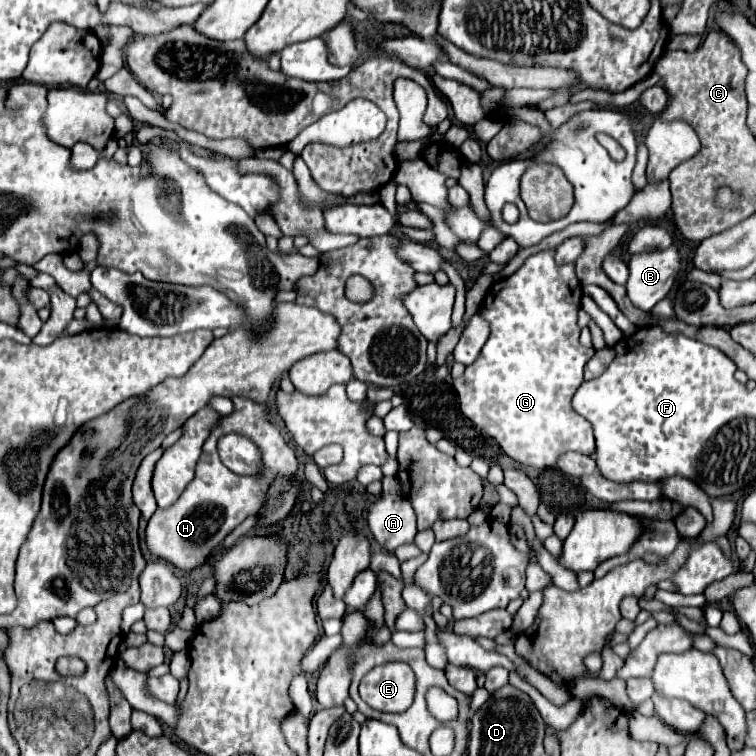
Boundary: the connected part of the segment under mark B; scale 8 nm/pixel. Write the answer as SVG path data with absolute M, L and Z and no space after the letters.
M675 246L631 256L629 280L625 284L629 300L637 308L649 312L659 300L669 294L679 266L679 254Z

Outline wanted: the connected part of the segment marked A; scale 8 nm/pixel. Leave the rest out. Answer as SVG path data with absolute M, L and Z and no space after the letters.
M385 494L381 500L373 502L369 506L367 522L371 534L387 552L411 544L417 534L415 512L407 500L401 500L401 496Z

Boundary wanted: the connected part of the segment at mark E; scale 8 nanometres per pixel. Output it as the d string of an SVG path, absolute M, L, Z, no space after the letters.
M409 664L375 666L359 684L361 698L379 712L405 712L415 696L415 674Z

